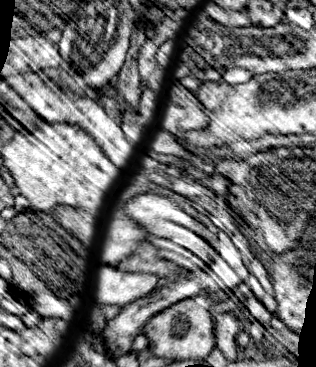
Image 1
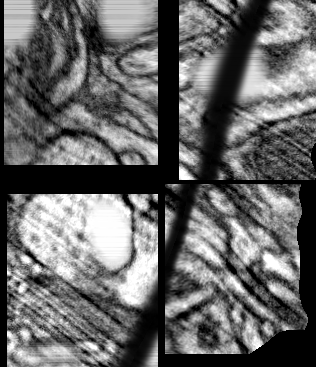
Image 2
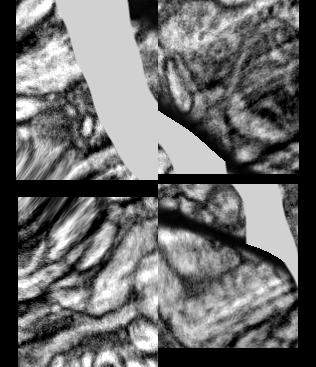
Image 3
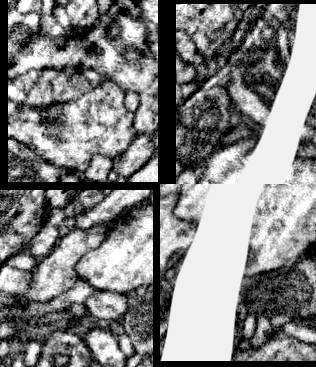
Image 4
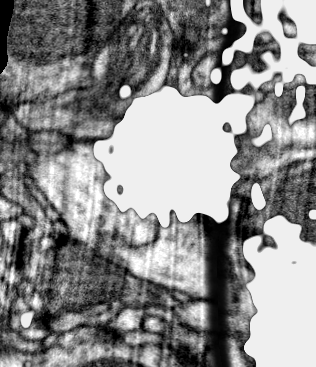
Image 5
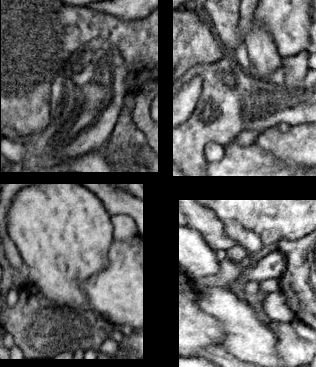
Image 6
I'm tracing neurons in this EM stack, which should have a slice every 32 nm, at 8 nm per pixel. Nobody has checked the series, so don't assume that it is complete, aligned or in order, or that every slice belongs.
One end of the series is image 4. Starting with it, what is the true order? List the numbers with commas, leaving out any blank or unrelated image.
4, 3, 6, 2, 5, 1

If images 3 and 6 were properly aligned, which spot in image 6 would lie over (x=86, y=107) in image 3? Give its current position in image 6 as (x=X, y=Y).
(x=91, y=343)

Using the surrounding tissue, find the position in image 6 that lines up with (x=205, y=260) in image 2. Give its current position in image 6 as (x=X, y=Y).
(x=242, y=359)

